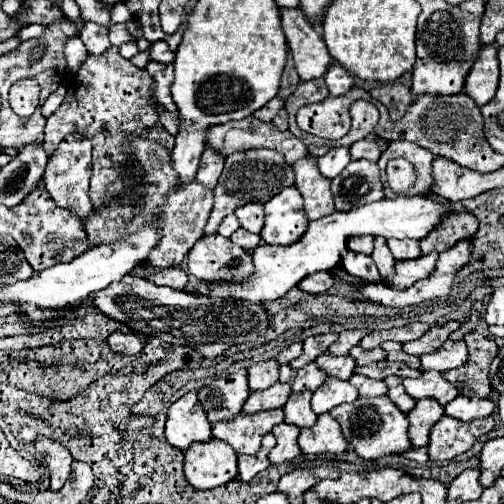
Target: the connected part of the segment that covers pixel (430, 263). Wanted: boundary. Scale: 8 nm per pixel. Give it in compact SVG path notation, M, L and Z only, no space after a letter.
M429 253L429 255L421 255L417 259L397 261L395 263L395 279L389 281L389 285L405 289L405 287L411 287L415 281L429 277L437 265L437 257L439 257L439 253Z

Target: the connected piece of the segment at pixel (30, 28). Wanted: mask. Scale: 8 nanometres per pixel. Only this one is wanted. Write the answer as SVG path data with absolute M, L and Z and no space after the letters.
M27 25L25 31L19 31L19 37L21 37L21 41L39 39L41 33L45 33L45 27L43 27L43 25Z

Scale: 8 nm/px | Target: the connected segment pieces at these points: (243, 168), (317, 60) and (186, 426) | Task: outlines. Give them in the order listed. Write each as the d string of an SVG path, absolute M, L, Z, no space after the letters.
M249 149L243 153L233 153L225 159L225 169L219 177L219 185L213 191L215 197L215 205L213 211L209 215L209 227L205 227L203 235L213 235L223 217L227 217L229 213L233 213L235 207L251 203L251 201L259 201L265 203L267 199L271 199L279 189L293 185L295 175L293 169L285 163L283 155L277 151L269 151L269 149Z
M279 7L279 13L283 33L301 81L323 77L331 63L331 55L327 53L321 33L315 27L309 27L309 21L301 9Z
M197 391L185 393L169 407L165 439L179 451L185 451L195 441L203 443L211 439L211 423L197 401Z

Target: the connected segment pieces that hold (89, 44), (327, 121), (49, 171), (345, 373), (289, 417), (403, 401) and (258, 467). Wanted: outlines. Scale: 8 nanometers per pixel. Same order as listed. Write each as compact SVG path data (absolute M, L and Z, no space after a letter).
M85 23L79 37L91 55L101 55L111 47L109 37L107 37L107 27L97 25L97 23Z
M361 87L349 89L349 93L345 93L341 97L329 95L319 103L301 107L299 113L297 113L297 125L303 131L317 135L317 137L323 137L323 139L341 139L351 127L349 105L355 99L373 101L369 97L369 93Z
M67 135L57 147L57 151L53 153L53 157L49 159L43 183L47 193L55 199L55 203L61 205L63 209L69 209L79 221L83 221L85 217L89 217L89 213L93 213L93 207L89 205L89 201L83 199L83 197L89 197L87 195L89 177L91 177L91 141L85 137Z
M323 353L315 359L315 363L319 365L319 369L323 369L329 377L337 377L337 379L349 379L353 375L355 369L355 359L345 355L345 357L335 357L331 353Z
M311 391L291 393L283 411L285 411L285 423L295 425L299 429L313 427L317 421L317 415L311 411Z
M393 375L385 379L385 383L387 383L387 397L389 397L403 413L409 413L409 411L415 407L415 399L411 399L411 397L405 393L401 381L403 381L403 379L393 377Z
M269 433L263 439L263 445L259 449L259 453L255 455L239 455L239 479L249 483L257 473L261 473L263 469L269 467L269 449L275 447L275 437Z

